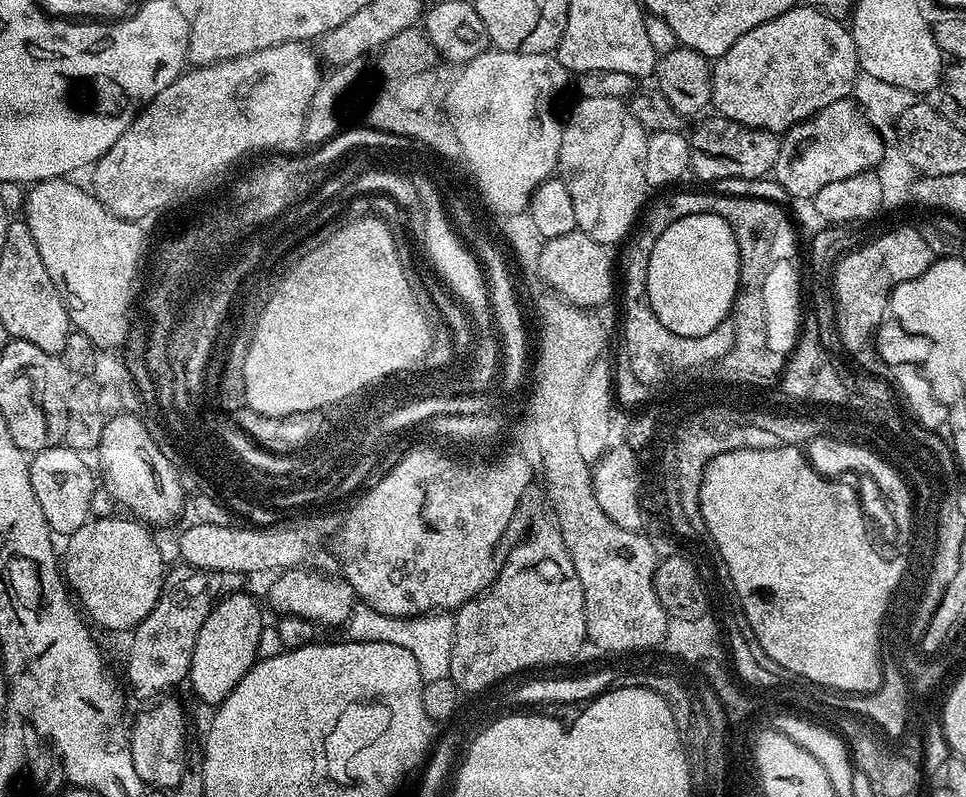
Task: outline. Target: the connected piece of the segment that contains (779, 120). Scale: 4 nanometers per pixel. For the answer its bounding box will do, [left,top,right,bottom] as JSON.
[711,6,857,134]

